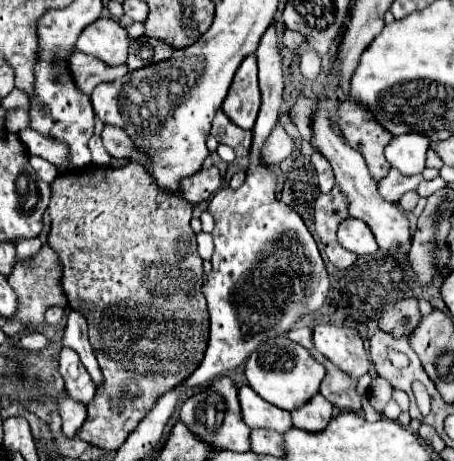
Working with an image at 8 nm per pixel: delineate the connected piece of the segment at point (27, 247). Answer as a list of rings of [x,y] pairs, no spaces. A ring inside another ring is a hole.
[[[38,237],[33,239],[21,239],[19,243],[17,243],[17,259],[19,259],[19,263],[25,263],[25,261],[33,259],[41,246],[41,240]]]

